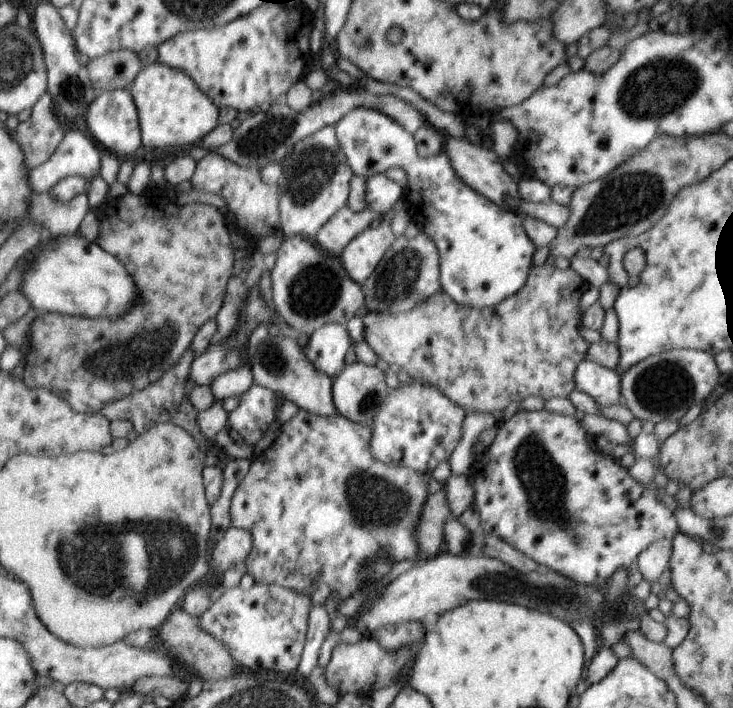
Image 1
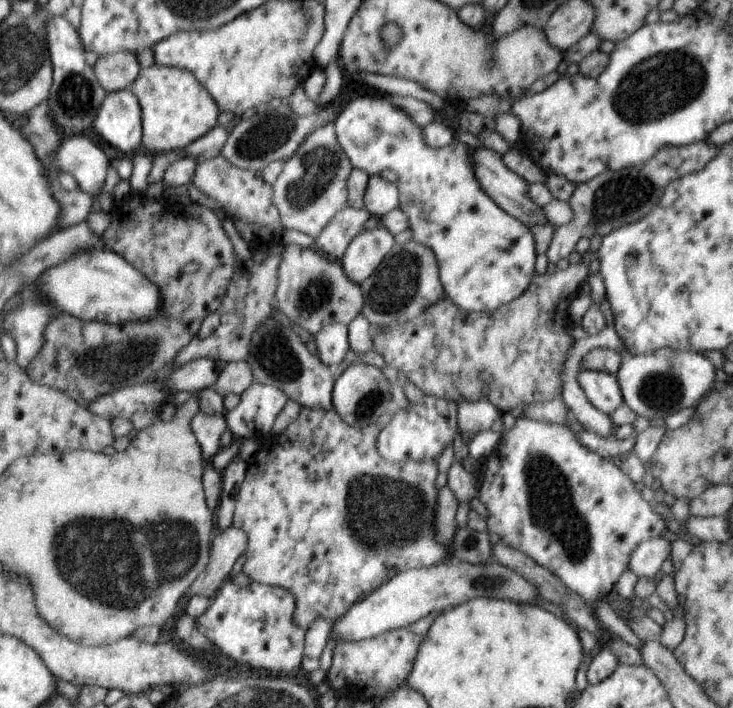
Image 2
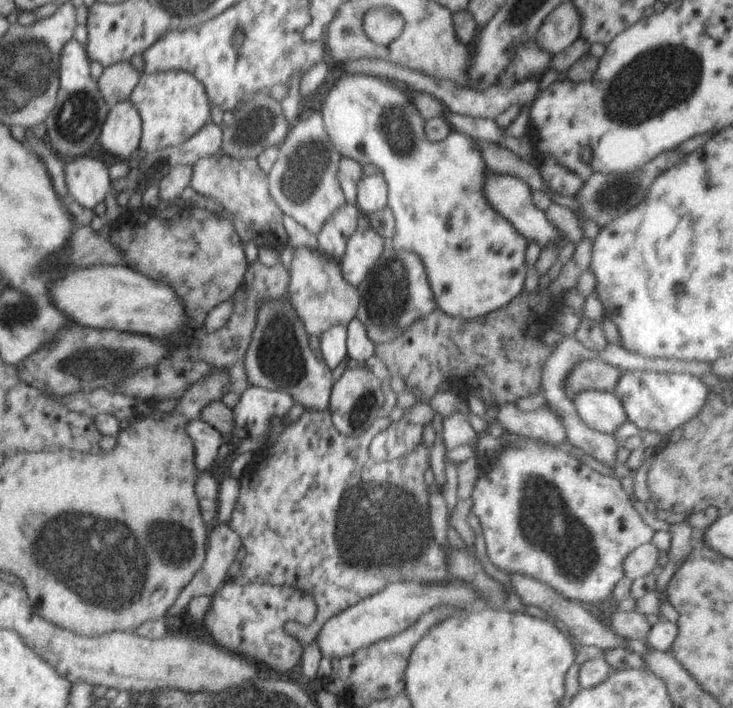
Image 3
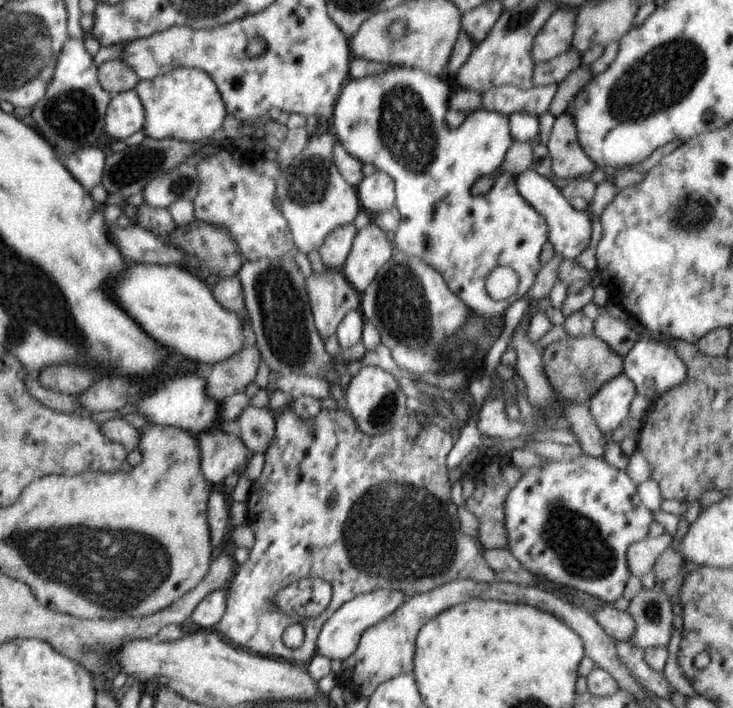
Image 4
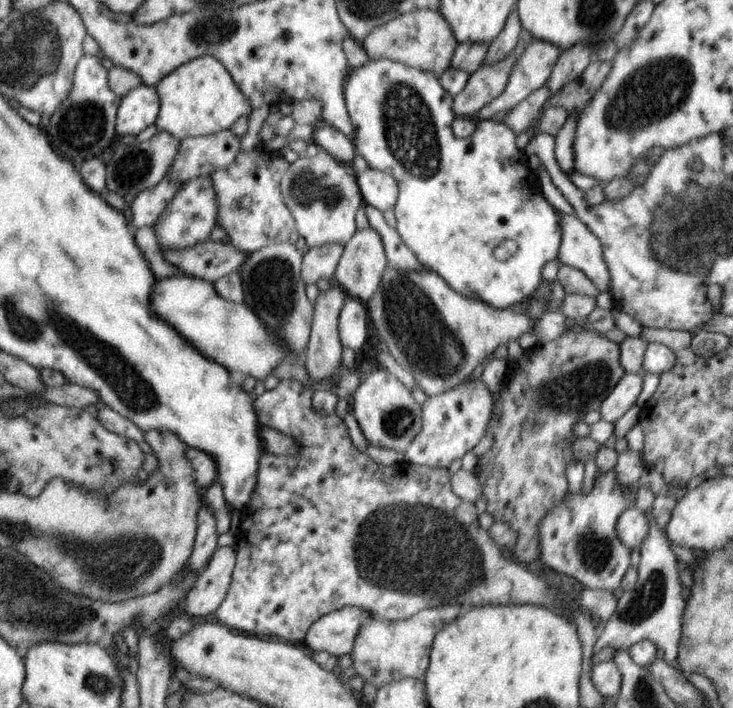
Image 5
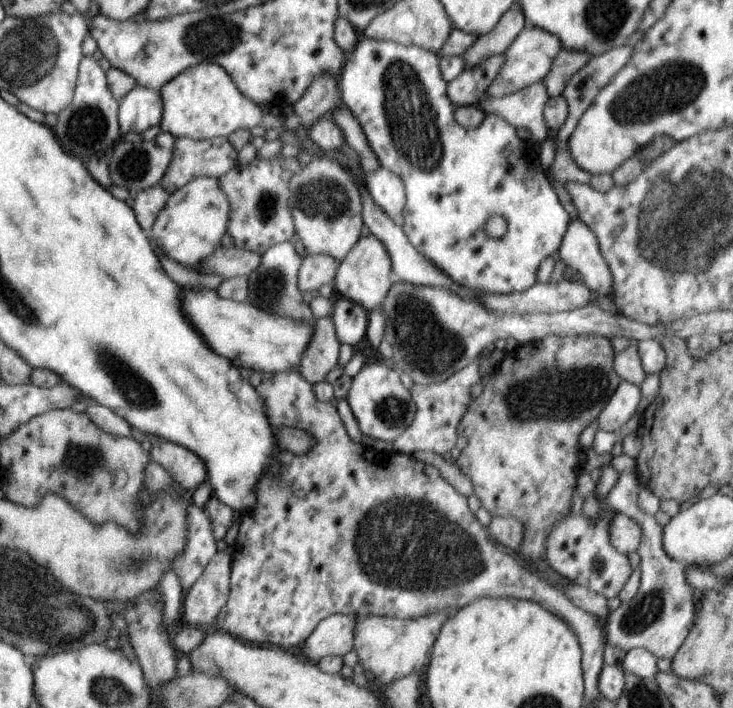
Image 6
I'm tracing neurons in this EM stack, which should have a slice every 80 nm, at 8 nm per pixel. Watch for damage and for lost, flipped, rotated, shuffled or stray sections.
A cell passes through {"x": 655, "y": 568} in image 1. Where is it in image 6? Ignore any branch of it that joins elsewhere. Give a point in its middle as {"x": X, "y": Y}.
{"x": 625, "y": 535}

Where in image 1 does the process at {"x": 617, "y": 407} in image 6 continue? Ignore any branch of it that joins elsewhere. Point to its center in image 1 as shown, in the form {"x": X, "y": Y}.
{"x": 604, "y": 387}

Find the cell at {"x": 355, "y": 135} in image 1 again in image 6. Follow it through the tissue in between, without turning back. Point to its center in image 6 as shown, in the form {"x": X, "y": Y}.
{"x": 455, "y": 179}

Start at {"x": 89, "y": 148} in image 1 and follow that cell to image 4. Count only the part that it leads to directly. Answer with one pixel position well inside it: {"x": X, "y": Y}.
{"x": 87, "y": 165}

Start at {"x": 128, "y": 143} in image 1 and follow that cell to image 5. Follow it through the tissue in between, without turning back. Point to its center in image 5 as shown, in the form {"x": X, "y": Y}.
{"x": 140, "y": 108}

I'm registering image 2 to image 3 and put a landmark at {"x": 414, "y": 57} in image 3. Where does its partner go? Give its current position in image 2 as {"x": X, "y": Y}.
{"x": 423, "y": 60}

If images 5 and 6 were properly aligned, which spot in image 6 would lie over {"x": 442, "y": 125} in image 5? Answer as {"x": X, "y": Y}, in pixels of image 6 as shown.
{"x": 442, "y": 112}

